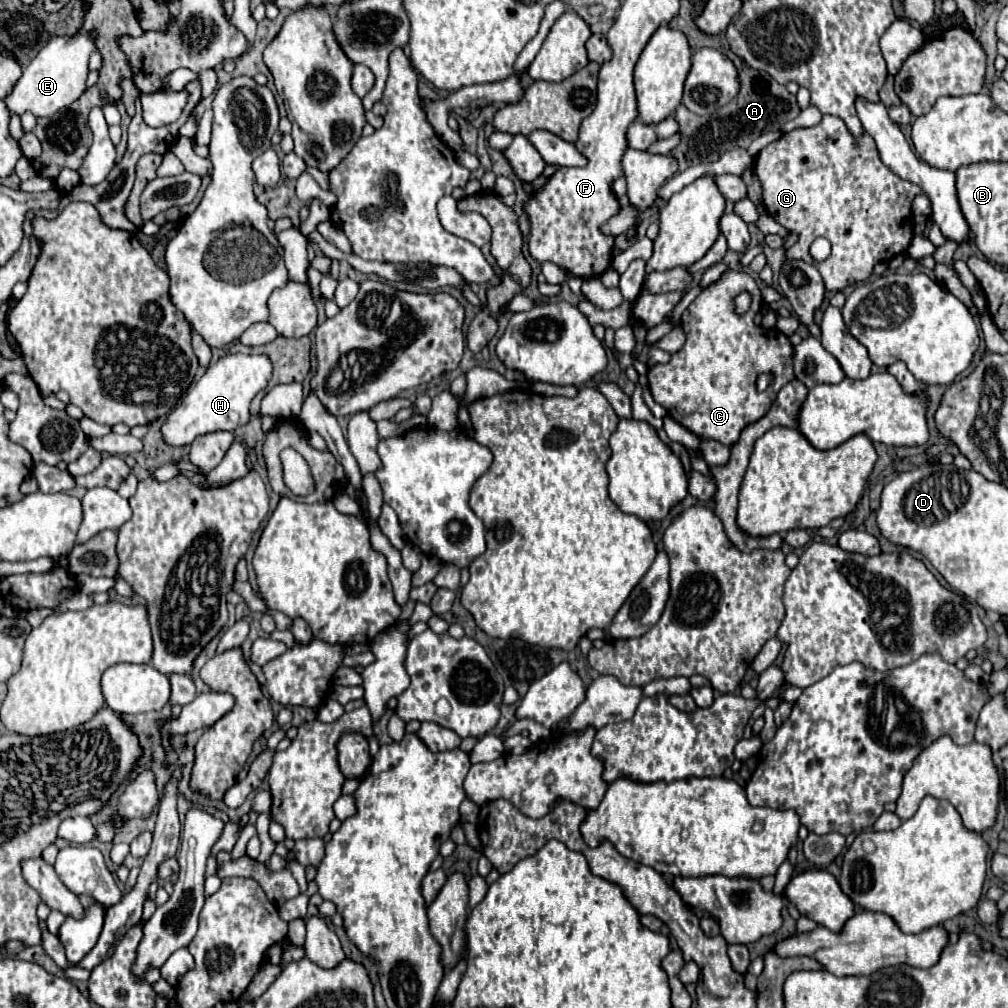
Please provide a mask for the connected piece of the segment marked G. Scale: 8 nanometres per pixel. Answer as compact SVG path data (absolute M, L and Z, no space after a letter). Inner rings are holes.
M825 114L817 126L795 128L789 134L783 134L755 156L753 172L763 188L765 212L791 234L797 234L797 244L787 248L785 260L805 260L815 264L823 276L825 288L831 292L841 292L851 284L867 280L873 274L875 264L887 262L897 254L905 254L913 240L911 204L915 196L923 194L921 188L891 172L881 162L875 140L869 134L863 134L861 140L855 140L847 132L845 122L837 116ZM819 236L825 236L833 248L825 262L813 262L809 254L811 242Z

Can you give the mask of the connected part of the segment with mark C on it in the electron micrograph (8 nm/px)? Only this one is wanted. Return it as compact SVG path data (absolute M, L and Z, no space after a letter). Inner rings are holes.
M727 270L683 312L681 326L687 336L683 350L673 354L671 362L649 368L649 390L655 402L699 438L713 438L731 446L749 422L759 420L769 410L781 386L793 380L793 344L777 328L767 330L753 322L761 306L755 280L747 272ZM743 290L753 296L753 302L745 316L737 316L733 298ZM761 372L775 372L775 380L765 392L755 390L755 378Z

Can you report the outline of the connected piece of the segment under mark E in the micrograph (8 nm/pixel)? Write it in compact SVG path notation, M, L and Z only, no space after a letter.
M83 30L77 32L75 36L53 38L23 70L23 76L13 86L13 92L9 92L3 98L9 112L17 116L31 112L39 118L39 116L53 116L61 108L73 104L85 92L85 78L89 72L87 62L93 50L95 50L93 36L85 34Z

